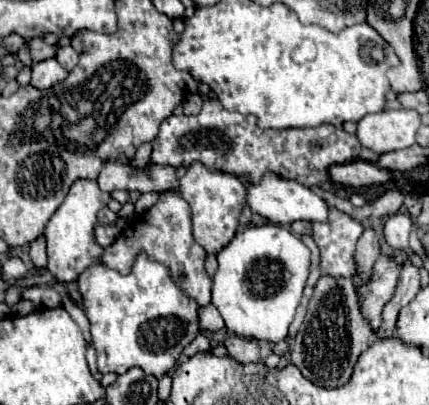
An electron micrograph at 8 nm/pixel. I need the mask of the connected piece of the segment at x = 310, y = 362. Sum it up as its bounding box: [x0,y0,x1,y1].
[291,229,381,389]

